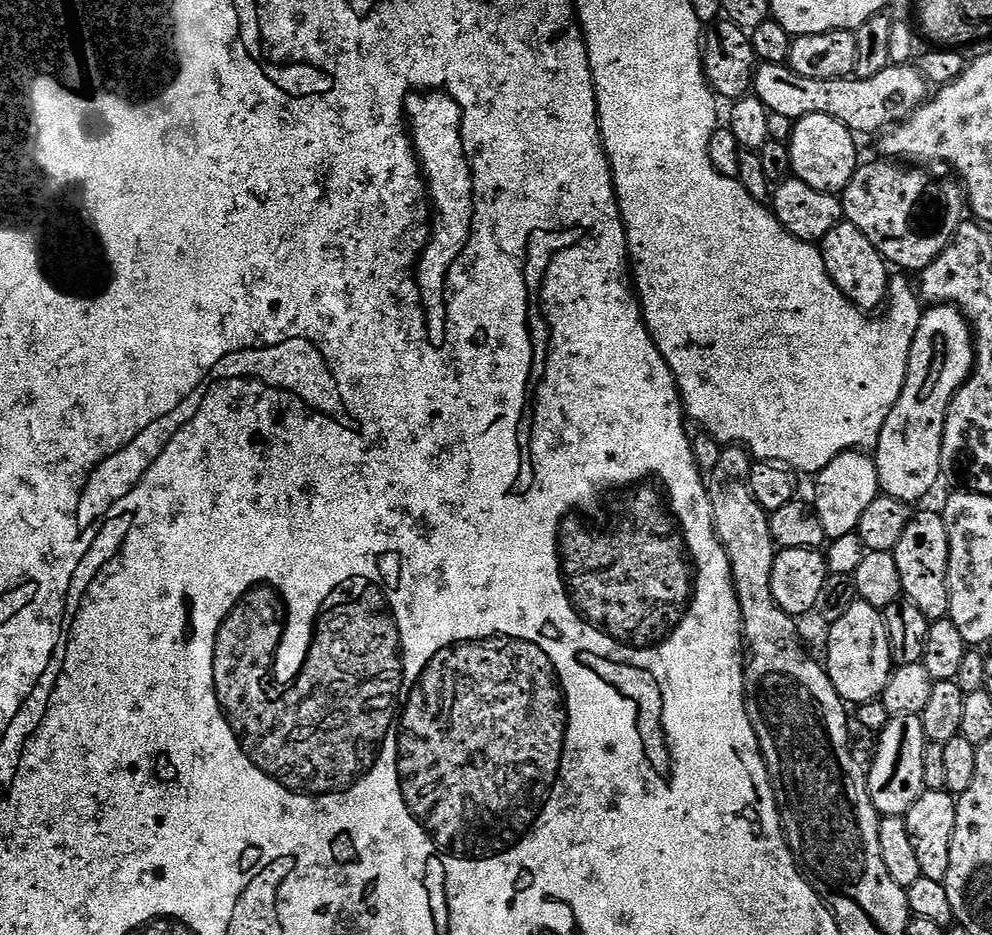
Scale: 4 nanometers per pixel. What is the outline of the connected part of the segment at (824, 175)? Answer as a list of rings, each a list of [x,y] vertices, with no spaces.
[[[806,115],[795,121],[788,141],[793,175],[818,191],[841,193],[860,164],[854,140],[848,127],[829,115]]]

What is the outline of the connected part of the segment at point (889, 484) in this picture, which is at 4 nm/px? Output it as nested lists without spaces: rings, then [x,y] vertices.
[[[947,304],[929,307],[920,317],[918,334],[914,334],[904,389],[898,402],[894,402],[874,449],[880,490],[883,495],[912,506],[915,505],[915,500],[922,499],[935,486],[936,479],[939,478],[940,471],[942,471],[940,455],[942,454],[942,434],[948,407],[956,391],[968,381],[968,377],[972,374],[972,365],[975,363],[974,337],[964,315],[957,308]]]

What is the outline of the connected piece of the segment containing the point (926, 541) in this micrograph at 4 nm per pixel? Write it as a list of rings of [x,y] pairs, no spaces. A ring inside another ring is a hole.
[[[917,511],[909,520],[898,546],[894,549],[901,593],[911,604],[918,606],[930,622],[943,620],[948,615],[948,559],[950,542],[946,522],[939,511]]]

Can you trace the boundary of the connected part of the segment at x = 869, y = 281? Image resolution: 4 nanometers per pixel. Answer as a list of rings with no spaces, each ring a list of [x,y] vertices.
[[[843,222],[840,223],[818,244],[822,254],[822,262],[834,282],[838,286],[840,293],[847,300],[856,305],[861,310],[876,310],[876,308],[885,303],[890,296],[890,287],[888,288],[888,271],[889,265],[876,247],[858,230],[858,226]]]

